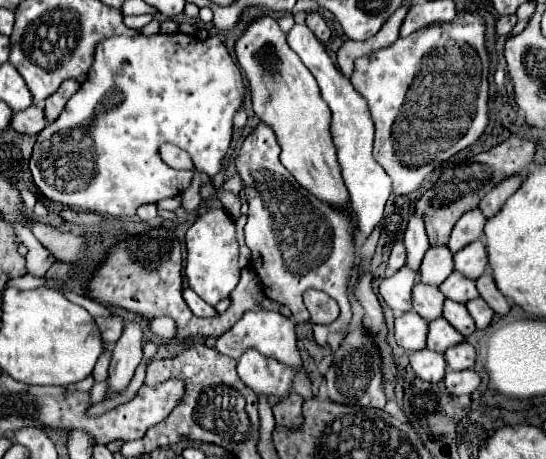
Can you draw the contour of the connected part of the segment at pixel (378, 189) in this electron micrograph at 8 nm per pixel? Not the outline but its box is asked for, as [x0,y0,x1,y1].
[287,25,391,239]

